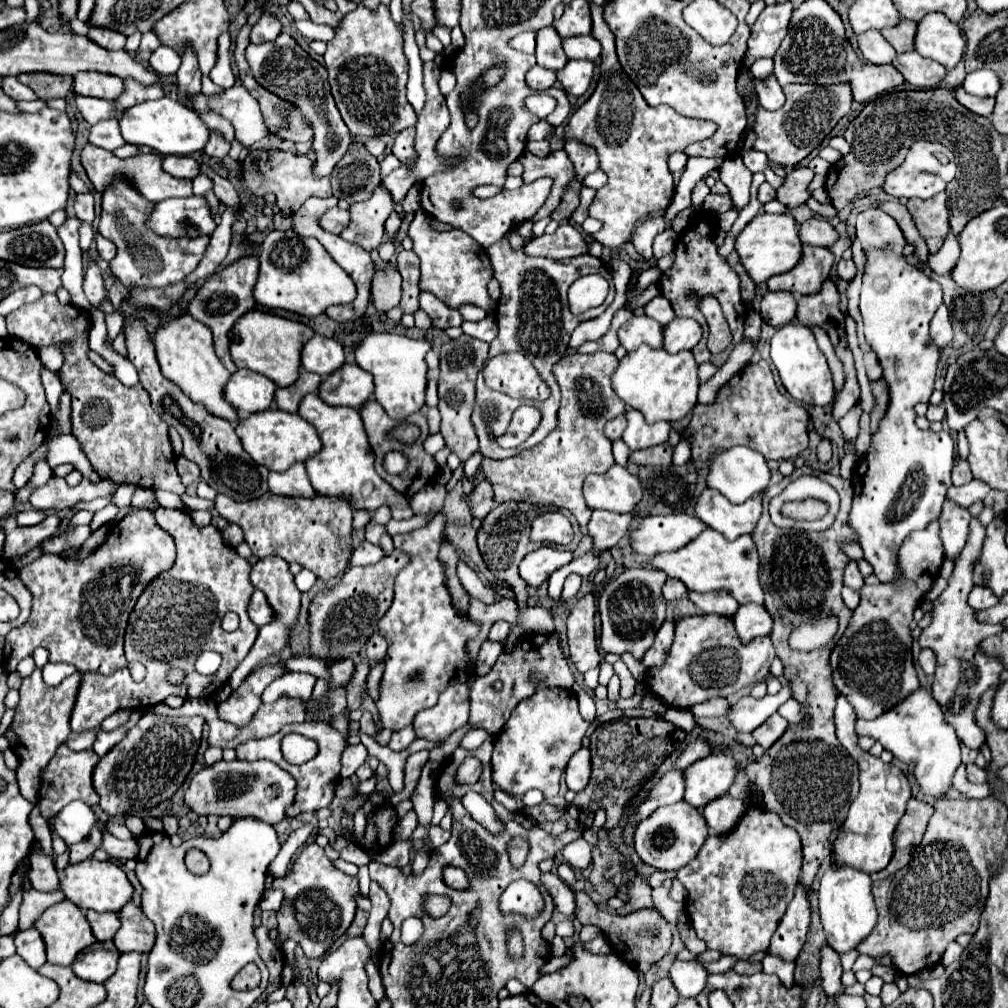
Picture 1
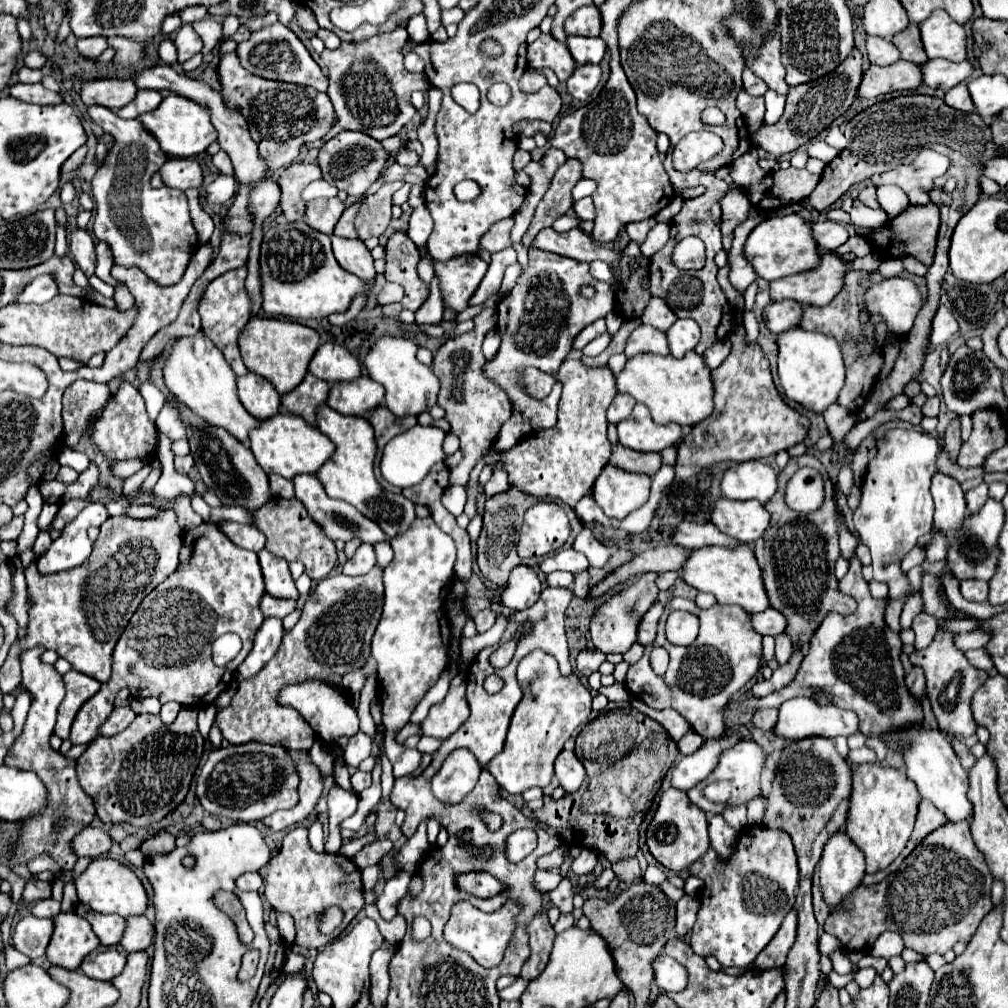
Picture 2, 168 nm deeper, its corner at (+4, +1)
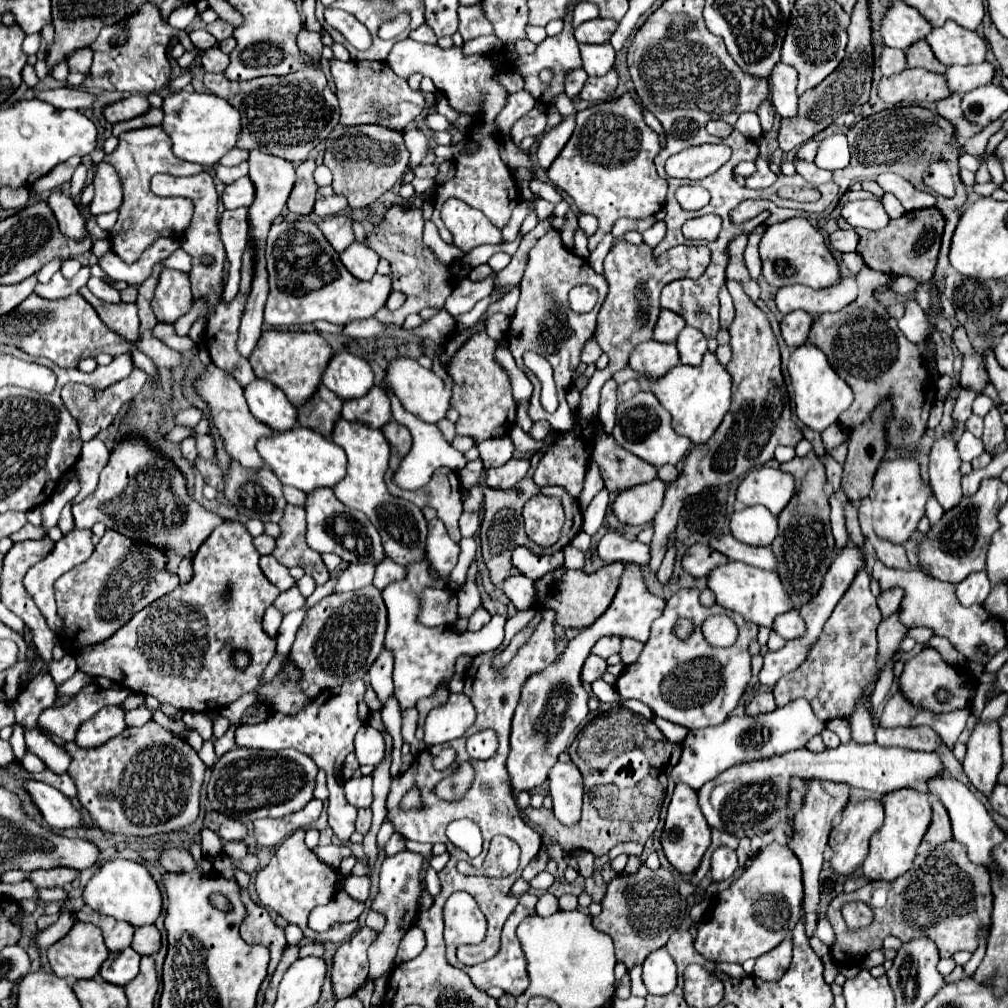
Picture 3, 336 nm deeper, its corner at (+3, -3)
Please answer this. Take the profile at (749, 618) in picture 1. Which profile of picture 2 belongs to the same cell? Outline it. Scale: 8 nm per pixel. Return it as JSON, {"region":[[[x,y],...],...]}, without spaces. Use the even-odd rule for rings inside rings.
{"region":[[[770,607],[770,609],[762,611],[762,613],[752,615],[752,627],[756,627],[756,631],[760,635],[774,635],[776,637],[776,635],[784,633],[786,617],[780,611]]]}

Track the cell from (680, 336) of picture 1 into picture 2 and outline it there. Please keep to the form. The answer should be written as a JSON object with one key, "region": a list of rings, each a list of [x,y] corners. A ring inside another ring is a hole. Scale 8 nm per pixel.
{"region":[[[678,319],[668,331],[668,343],[670,343],[670,353],[678,359],[686,355],[686,351],[694,349],[700,341],[700,327],[692,319]]]}

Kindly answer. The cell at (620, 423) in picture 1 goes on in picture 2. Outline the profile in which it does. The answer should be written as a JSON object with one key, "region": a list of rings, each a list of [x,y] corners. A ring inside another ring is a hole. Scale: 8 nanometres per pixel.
{"region":[[[618,393],[612,401],[612,405],[608,407],[608,421],[610,423],[620,423],[620,419],[626,419],[632,413],[634,407],[634,399],[628,393]]]}

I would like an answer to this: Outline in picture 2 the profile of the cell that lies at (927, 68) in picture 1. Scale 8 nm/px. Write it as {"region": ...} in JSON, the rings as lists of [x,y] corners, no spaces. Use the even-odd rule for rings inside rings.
{"region":[[[930,59],[926,65],[922,65],[924,85],[942,91],[948,91],[964,83],[972,73],[974,73],[974,65],[970,61],[954,63],[948,59]]]}

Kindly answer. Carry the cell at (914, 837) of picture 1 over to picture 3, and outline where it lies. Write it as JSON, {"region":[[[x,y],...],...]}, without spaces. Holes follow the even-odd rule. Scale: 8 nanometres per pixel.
{"region":[[[931,797],[931,809],[933,809],[933,819],[923,837],[925,847],[937,847],[939,843],[945,843],[951,839],[951,823],[949,823],[949,815],[945,807]]]}

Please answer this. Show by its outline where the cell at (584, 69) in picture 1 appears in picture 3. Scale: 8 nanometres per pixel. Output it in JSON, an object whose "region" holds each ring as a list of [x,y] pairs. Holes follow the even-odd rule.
{"region":[[[609,71],[603,77],[589,77],[585,81],[585,87],[581,89],[579,99],[605,101],[605,99],[611,99],[611,93],[615,91],[615,87],[617,87],[617,73],[615,71]]]}

